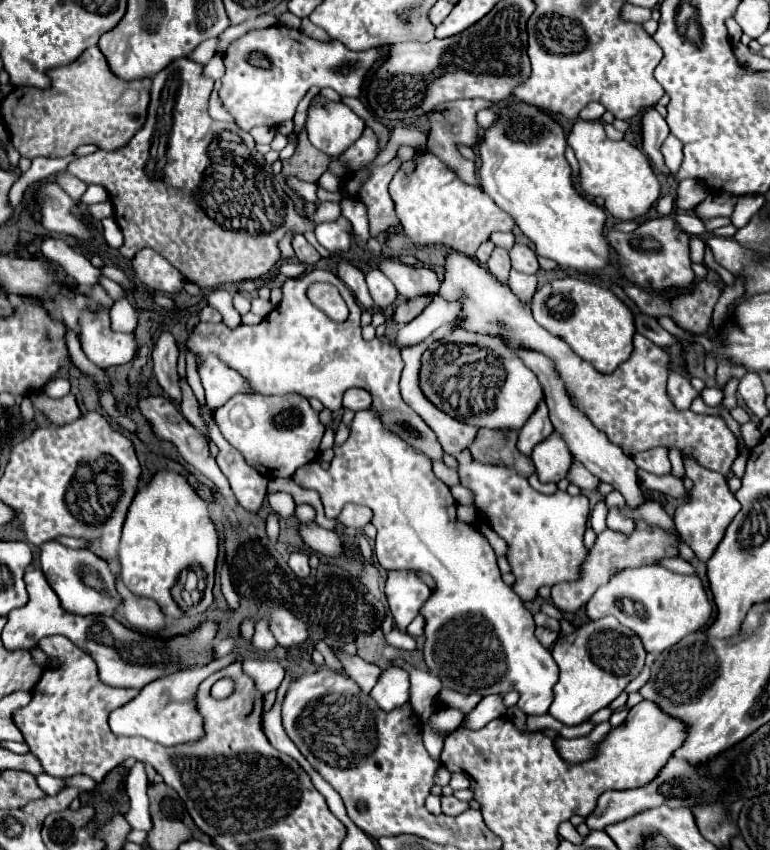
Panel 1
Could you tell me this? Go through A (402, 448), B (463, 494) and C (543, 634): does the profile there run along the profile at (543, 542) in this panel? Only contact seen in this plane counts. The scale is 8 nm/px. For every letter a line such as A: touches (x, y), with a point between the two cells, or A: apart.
A: touches (517, 594)
B: touches (470, 492)
C: apart

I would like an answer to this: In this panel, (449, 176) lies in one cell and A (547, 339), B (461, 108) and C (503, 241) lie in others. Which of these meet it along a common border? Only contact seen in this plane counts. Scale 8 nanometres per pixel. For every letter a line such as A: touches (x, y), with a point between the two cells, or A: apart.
A: touches (461, 252)
B: touches (451, 168)
C: touches (500, 231)

